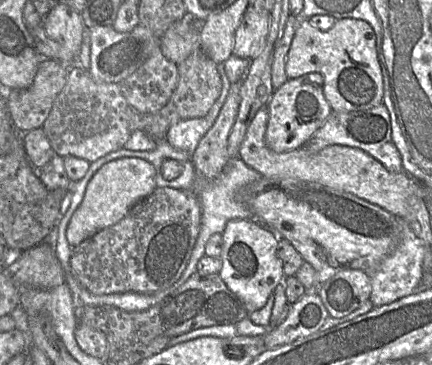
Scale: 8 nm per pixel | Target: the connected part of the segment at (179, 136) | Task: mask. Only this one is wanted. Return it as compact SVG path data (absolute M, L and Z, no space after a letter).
M224 63L218 64L217 68L222 81L222 90L208 113L203 117L181 120L175 123L169 128L166 135L166 140L172 147L185 151L190 156L195 152L200 140L215 122L232 84L226 76Z

